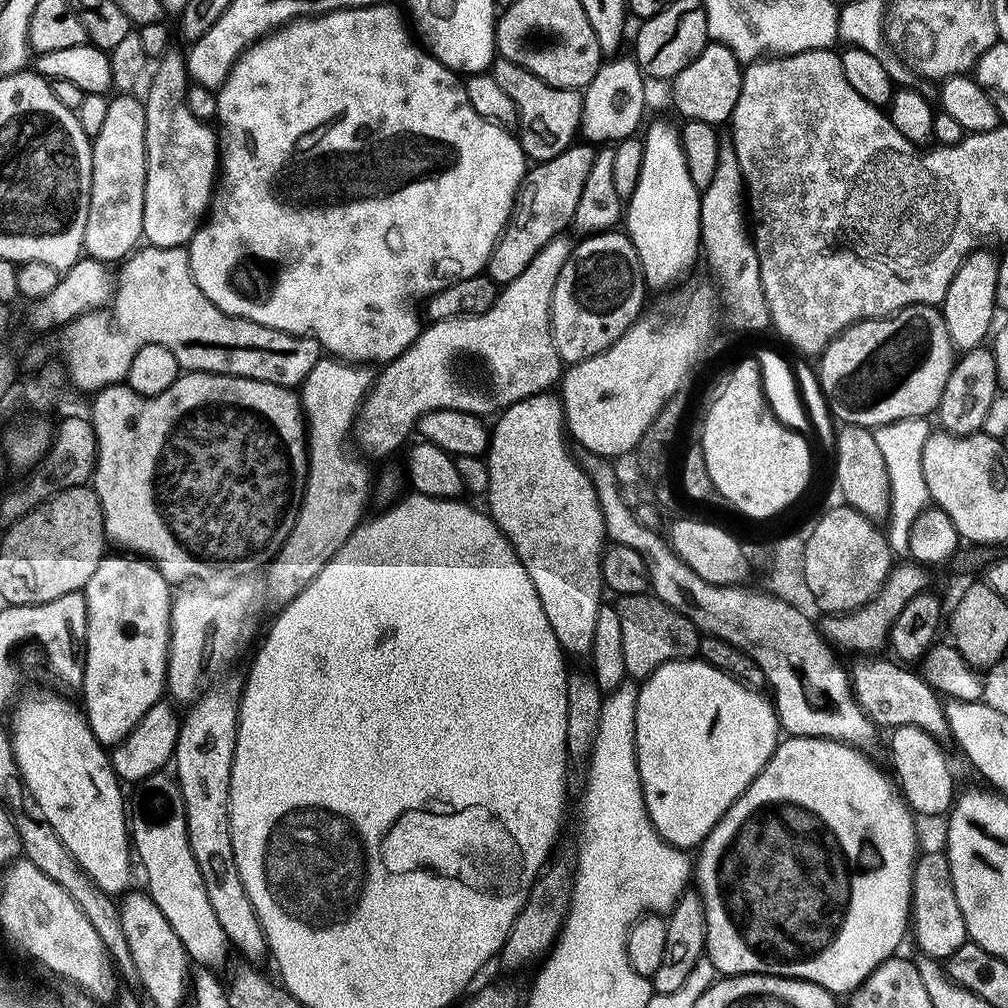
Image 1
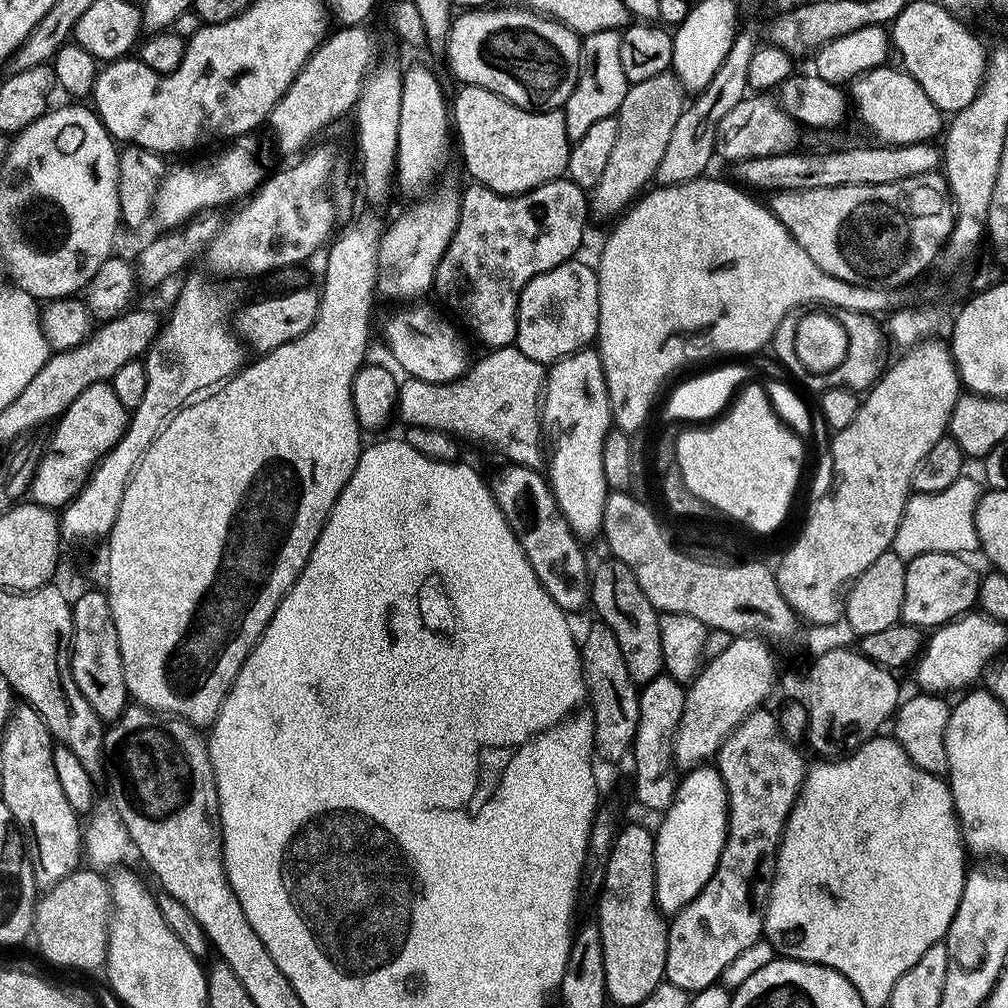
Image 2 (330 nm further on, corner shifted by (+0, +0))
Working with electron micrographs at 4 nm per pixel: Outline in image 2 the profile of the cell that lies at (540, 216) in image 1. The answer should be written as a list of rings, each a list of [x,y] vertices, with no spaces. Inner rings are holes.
[[[561,178],[559,180],[551,180],[550,182],[546,182],[542,186],[538,186],[534,190],[530,190],[529,192],[523,192],[522,194],[518,194],[517,196],[500,196],[494,190],[490,190],[486,186],[482,186],[481,184],[475,182],[469,183],[469,185],[470,185],[469,188],[467,189],[465,187],[460,194],[460,217],[458,218],[458,226],[454,230],[454,238],[446,246],[446,250],[442,254],[442,258],[440,259],[440,261],[438,262],[438,266],[436,267],[434,292],[435,295],[438,294],[441,296],[442,299],[444,299],[445,306],[448,307],[449,310],[452,311],[453,314],[456,315],[457,318],[460,319],[461,322],[464,323],[465,326],[468,327],[469,330],[472,331],[473,334],[476,335],[478,339],[481,340],[482,343],[485,344],[483,346],[485,349],[491,350],[494,348],[507,348],[509,346],[515,345],[516,343],[516,331],[518,330],[518,306],[520,305],[520,295],[522,294],[522,290],[538,274],[546,274],[546,270],[554,270],[554,266],[558,266],[559,264],[566,263],[568,260],[573,259],[573,257],[575,257],[577,253],[579,253],[576,251],[579,250],[580,243],[582,243],[584,240],[584,227],[586,227],[588,224],[588,216],[590,217],[590,196],[589,193],[585,191],[585,189],[579,188],[579,186],[575,184],[575,182],[567,178]]]

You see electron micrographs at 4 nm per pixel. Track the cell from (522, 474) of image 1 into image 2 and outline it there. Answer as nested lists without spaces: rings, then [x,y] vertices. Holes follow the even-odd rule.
[[[591,347],[581,348],[580,351],[555,361],[547,369],[540,406],[540,422],[547,443],[548,440],[552,443],[552,452],[550,448],[550,455],[546,460],[546,479],[552,487],[556,505],[562,510],[566,522],[570,522],[572,533],[576,536],[599,537],[603,526],[603,507],[606,506],[610,493],[606,474],[602,470],[602,446],[613,427],[610,394],[606,390],[606,378],[599,351]]]

